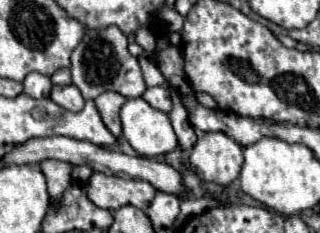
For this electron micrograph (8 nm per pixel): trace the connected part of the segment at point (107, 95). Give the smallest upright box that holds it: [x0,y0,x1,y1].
[95,92,125,136]

